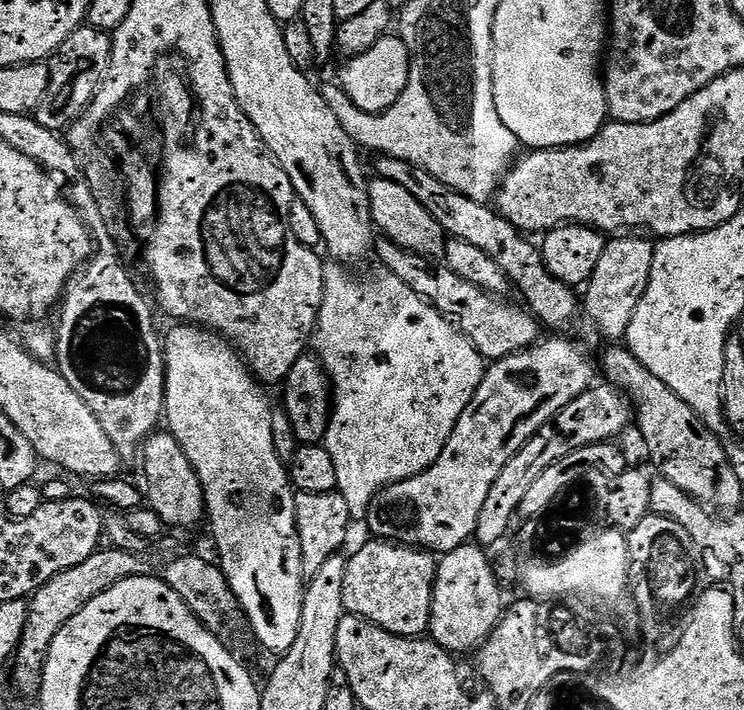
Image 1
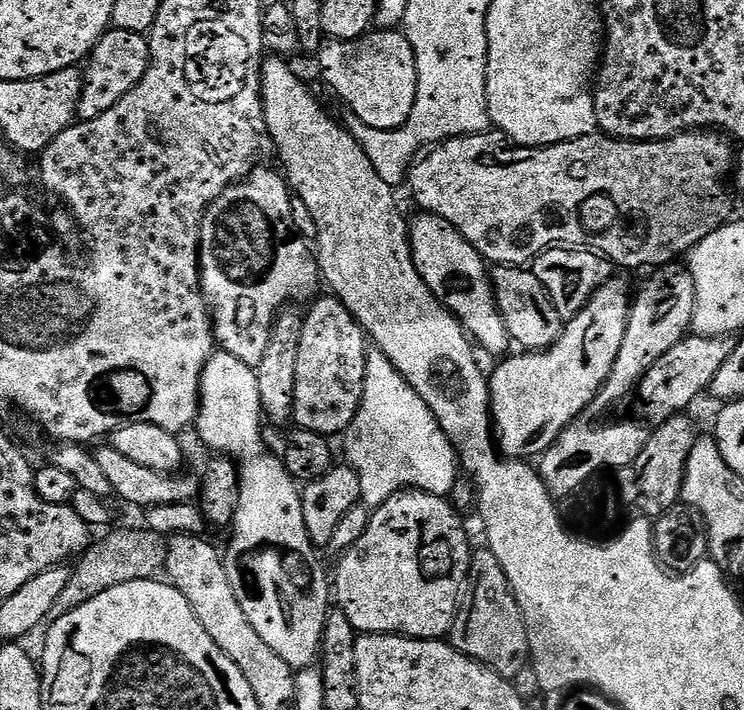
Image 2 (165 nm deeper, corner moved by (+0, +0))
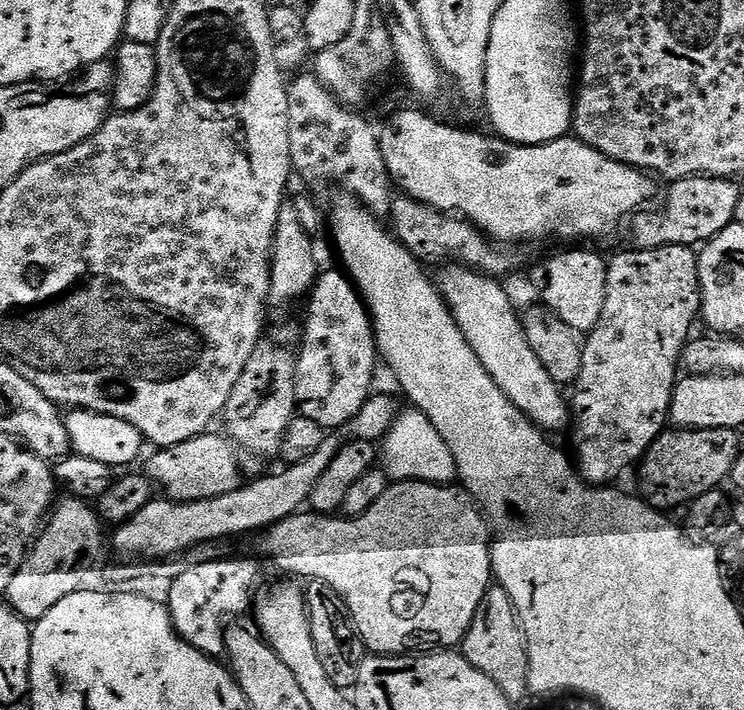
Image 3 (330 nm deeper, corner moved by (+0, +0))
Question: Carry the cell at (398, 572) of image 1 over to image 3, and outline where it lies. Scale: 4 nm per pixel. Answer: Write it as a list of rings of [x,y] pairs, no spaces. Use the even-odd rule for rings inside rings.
[[[402,480],[389,483],[388,488],[360,516],[341,518],[336,514],[321,514],[311,510],[301,510],[292,516],[282,518],[278,523],[265,529],[259,535],[258,548],[284,572],[308,576],[312,580],[321,580],[332,587],[342,598],[347,615],[365,649],[377,656],[402,656],[415,653],[417,650],[452,650],[463,645],[464,636],[470,630],[489,588],[494,584],[492,570],[492,545],[490,543],[490,524],[475,500],[460,486],[446,484],[428,484],[425,480]]]

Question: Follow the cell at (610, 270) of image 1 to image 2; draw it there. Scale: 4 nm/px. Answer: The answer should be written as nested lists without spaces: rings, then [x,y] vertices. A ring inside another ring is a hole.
[[[613,278],[599,288],[586,302],[586,306],[567,321],[554,346],[541,352],[521,351],[521,356],[508,354],[488,376],[488,389],[492,399],[492,422],[494,439],[503,455],[508,458],[539,458],[570,425],[577,423],[580,416],[596,403],[596,395],[608,381],[610,370],[622,350],[622,338],[626,338],[626,326],[630,322],[630,310],[634,288],[624,280]]]

